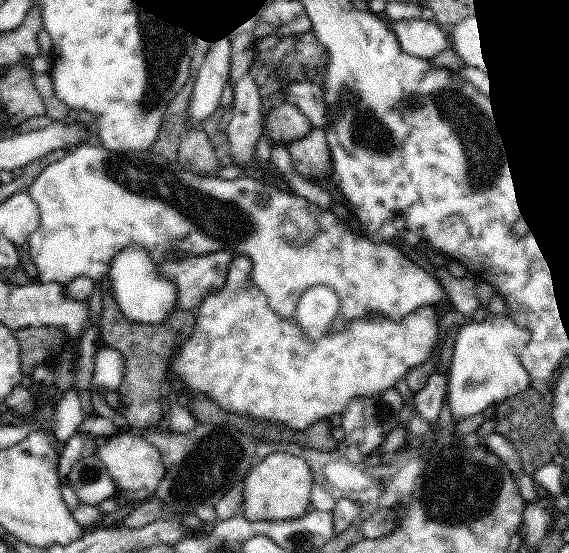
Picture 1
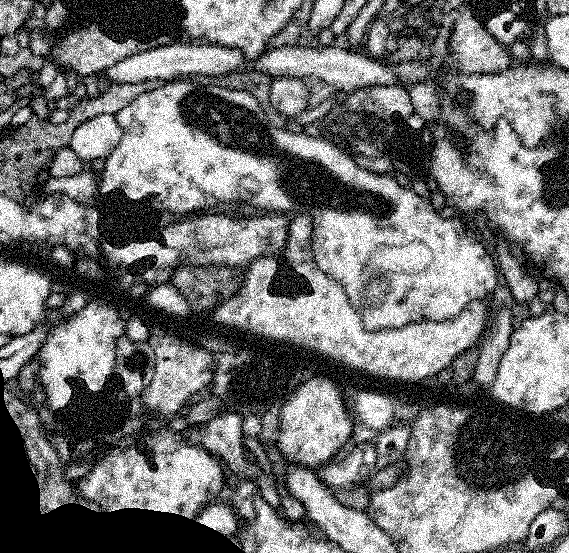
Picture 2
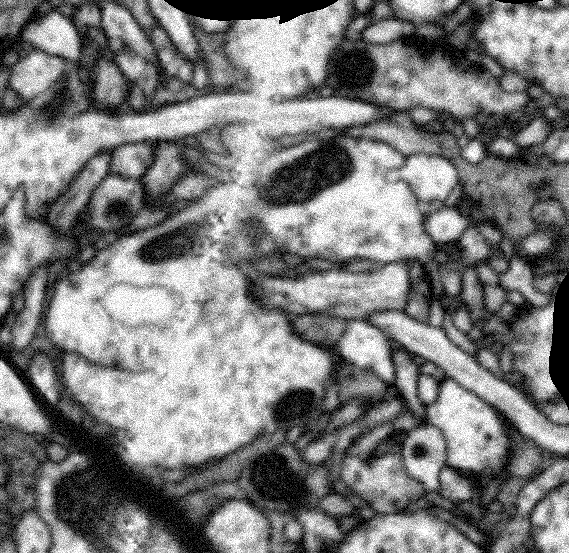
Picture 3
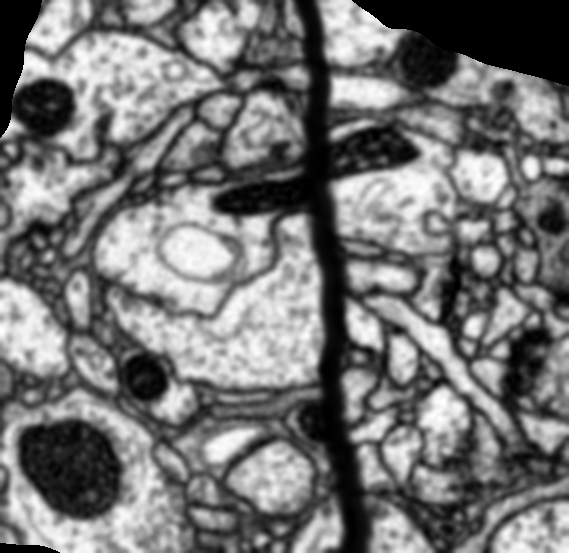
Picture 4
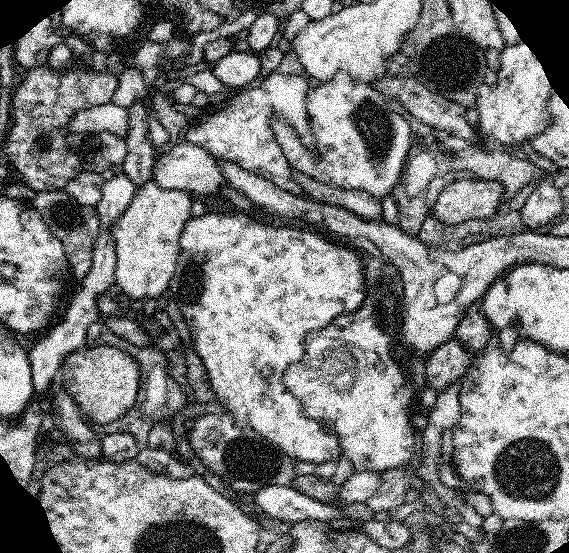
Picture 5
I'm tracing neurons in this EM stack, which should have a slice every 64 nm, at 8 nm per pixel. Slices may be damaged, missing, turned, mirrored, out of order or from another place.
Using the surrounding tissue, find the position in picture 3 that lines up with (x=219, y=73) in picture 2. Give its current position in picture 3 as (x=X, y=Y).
(x=302, y=130)

